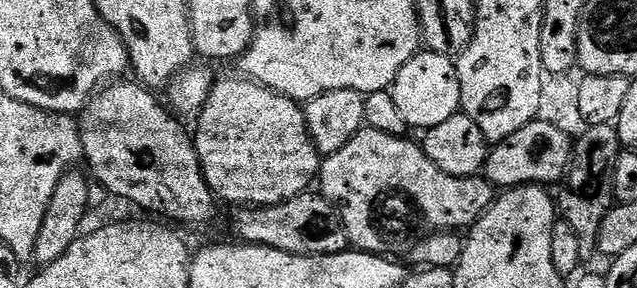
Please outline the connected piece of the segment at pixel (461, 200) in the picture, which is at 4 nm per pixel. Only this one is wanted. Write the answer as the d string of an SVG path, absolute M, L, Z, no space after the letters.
M378 130L374 136L374 194L384 190L405 190L418 199L419 205L430 217L430 222L446 226L450 232L466 232L482 219L496 198L495 187L483 177L457 178L446 174L422 151L417 141L409 142L409 137L397 138Z

